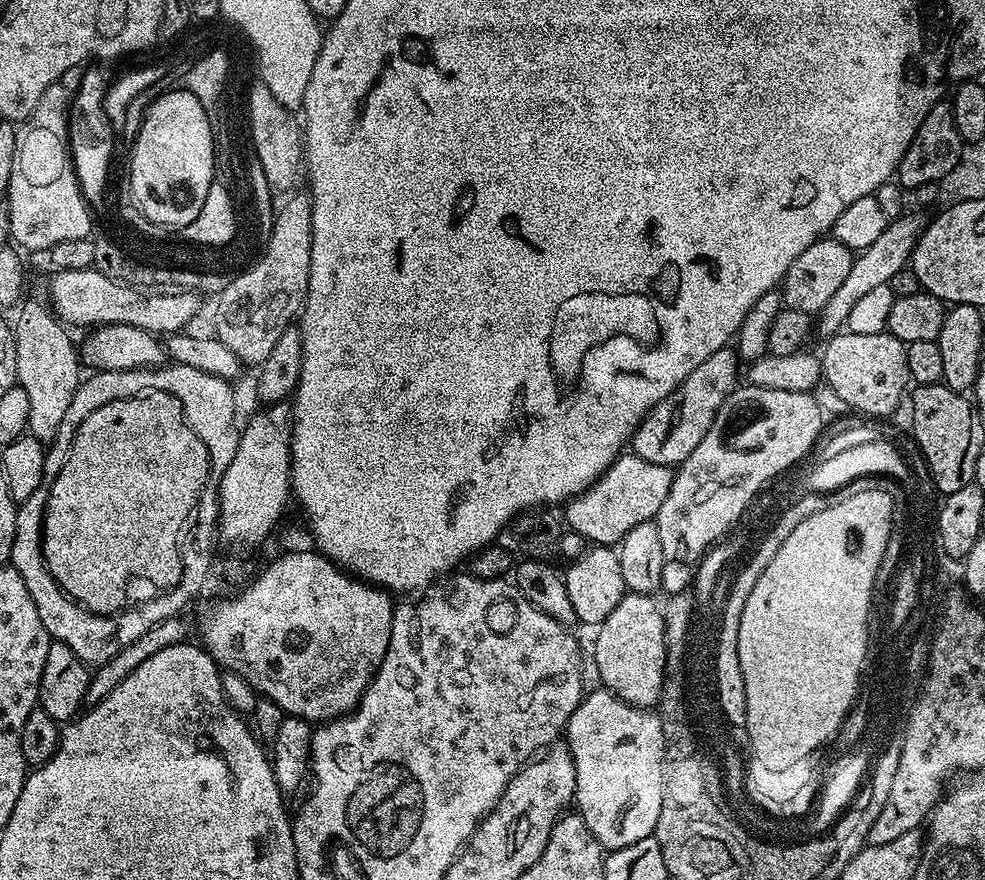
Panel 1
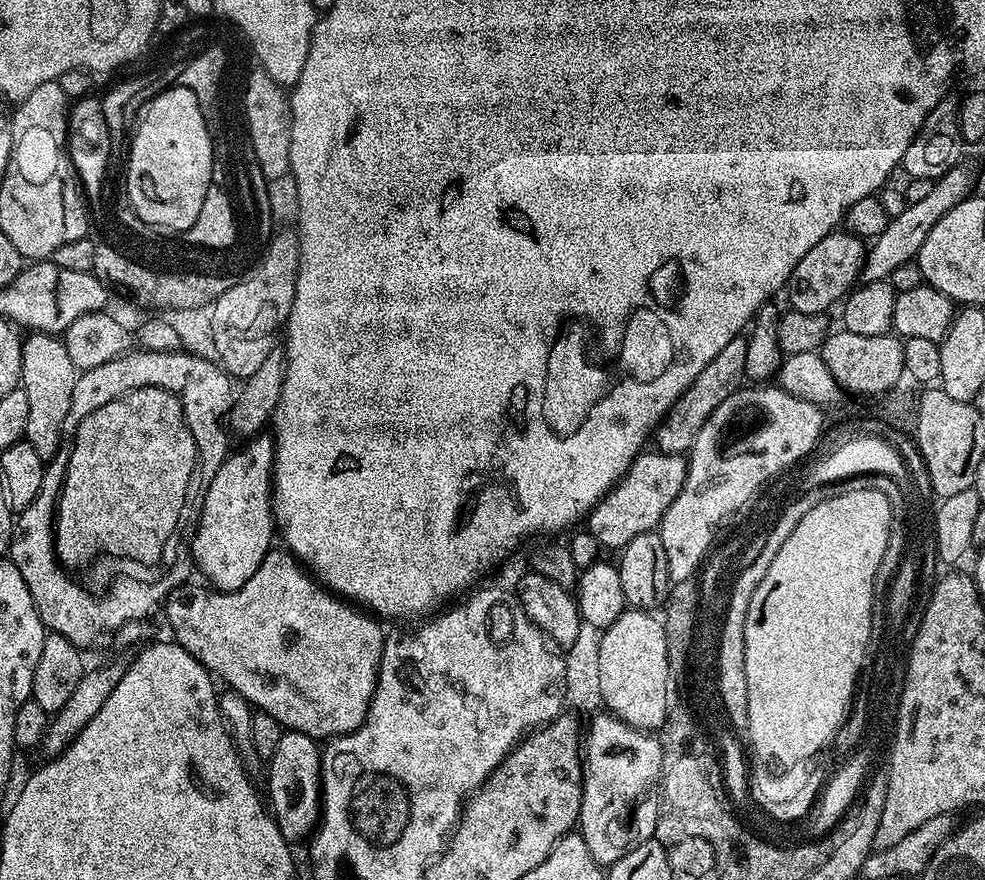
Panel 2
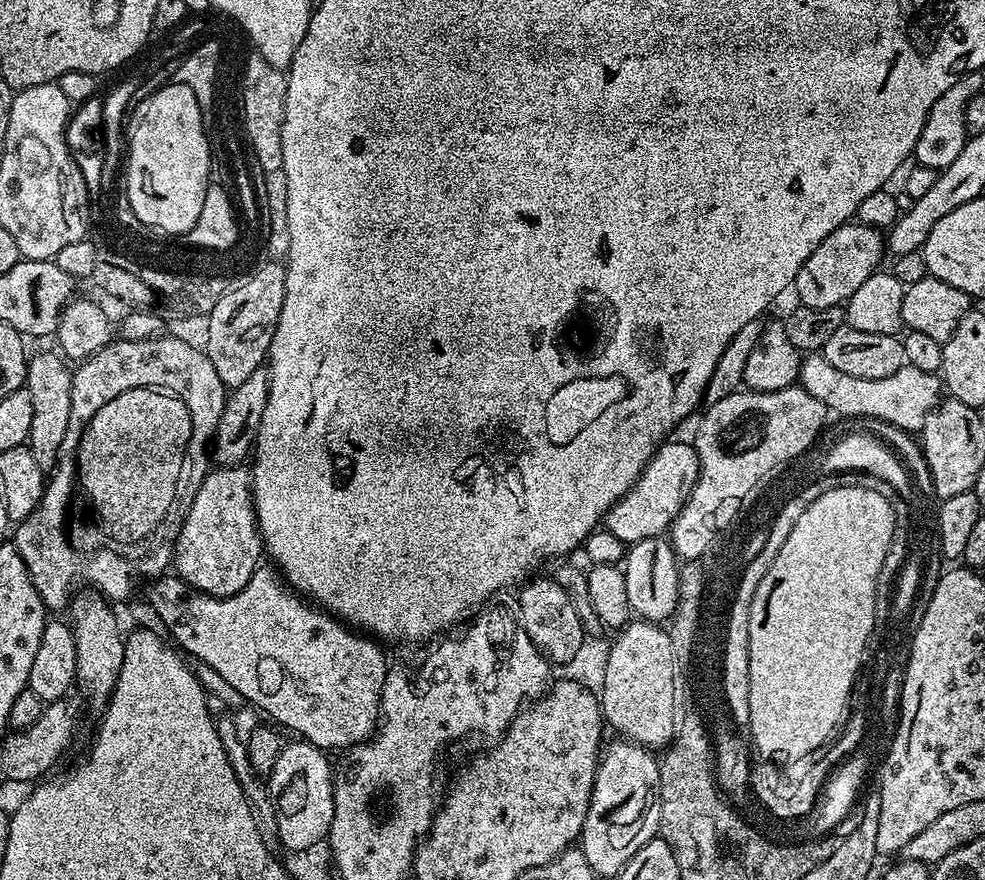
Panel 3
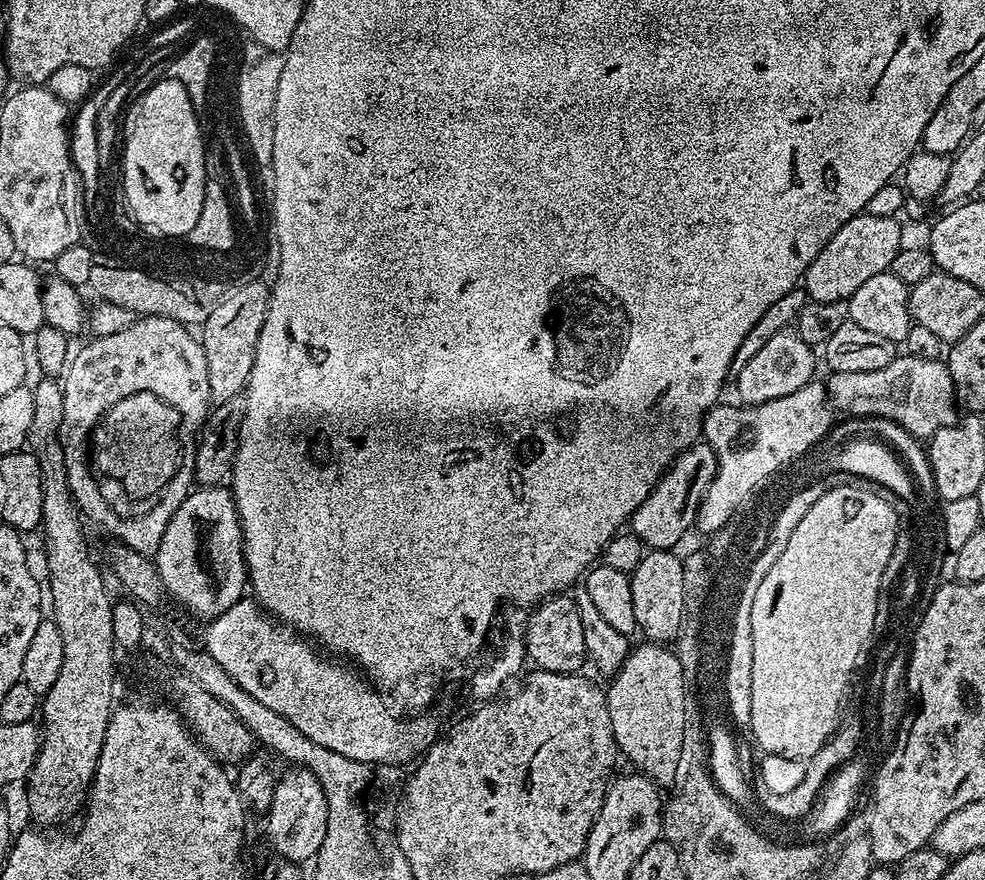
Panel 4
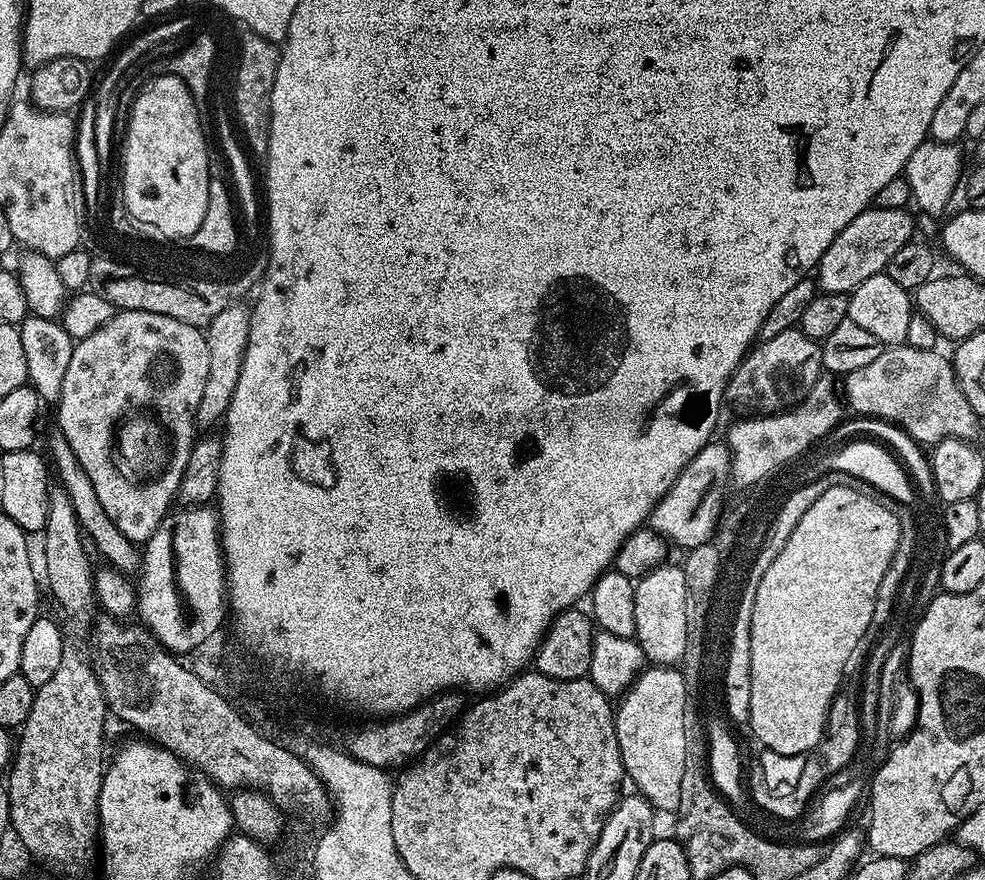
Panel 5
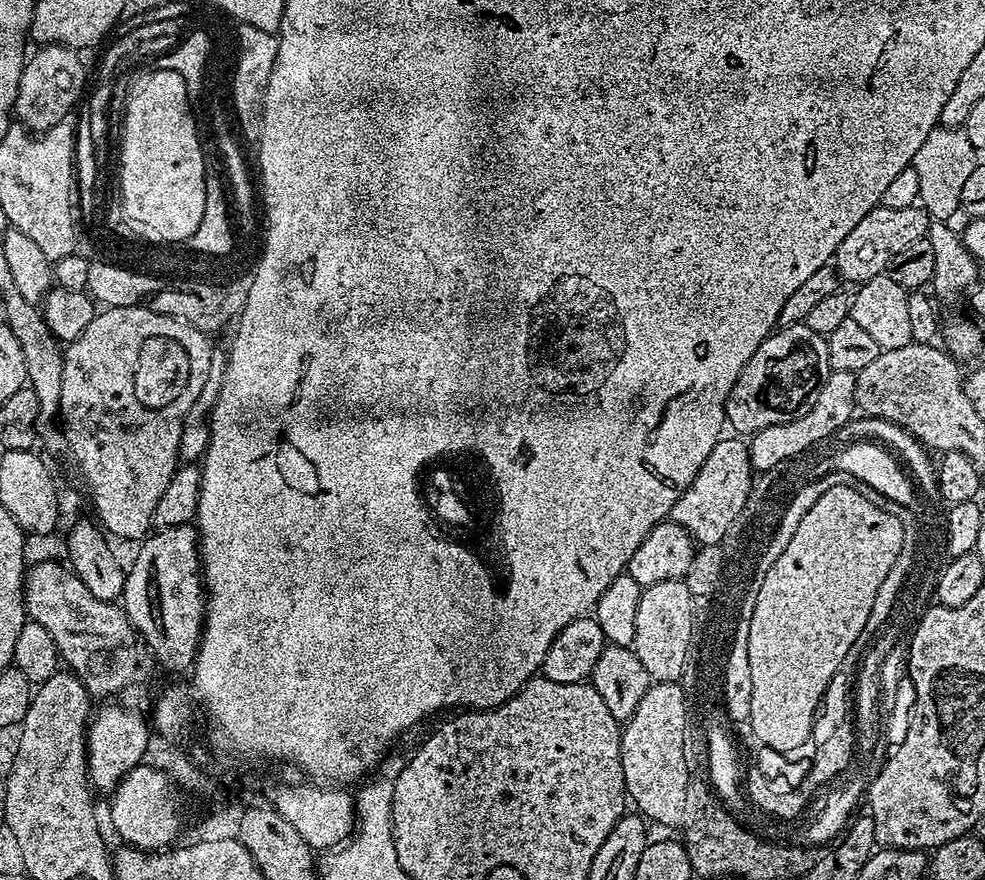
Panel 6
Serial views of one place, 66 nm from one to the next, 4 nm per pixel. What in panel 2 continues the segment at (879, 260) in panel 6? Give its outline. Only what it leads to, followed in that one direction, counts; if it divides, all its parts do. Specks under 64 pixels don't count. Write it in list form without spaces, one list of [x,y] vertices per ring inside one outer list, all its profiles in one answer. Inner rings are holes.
[[[847,230],[831,232],[818,246],[814,246],[802,257],[802,262],[794,266],[792,277],[788,279],[786,293],[791,311],[802,314],[827,313],[831,304],[839,305],[853,288],[857,287],[864,271],[866,244],[861,237]]]

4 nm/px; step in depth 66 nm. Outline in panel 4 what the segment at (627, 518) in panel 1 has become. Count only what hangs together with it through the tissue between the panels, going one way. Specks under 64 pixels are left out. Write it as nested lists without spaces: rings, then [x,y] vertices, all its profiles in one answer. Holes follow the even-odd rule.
[[[697,442],[685,448],[660,477],[660,481],[652,485],[652,493],[645,498],[642,506],[632,512],[630,532],[649,549],[675,549],[675,544],[688,531],[693,531],[696,516],[700,513],[700,504],[715,477],[716,455],[707,442]]]

